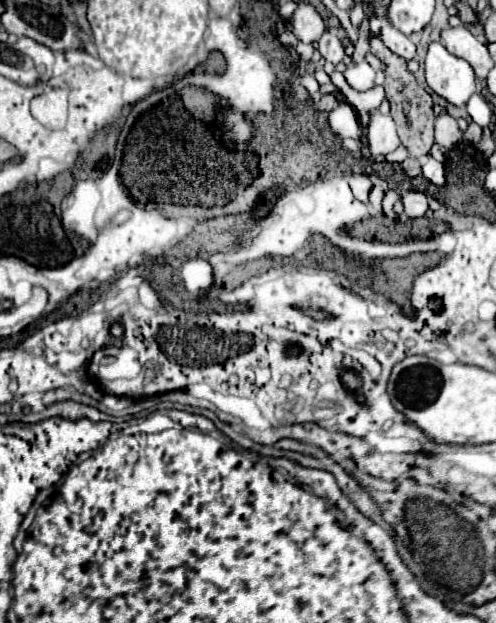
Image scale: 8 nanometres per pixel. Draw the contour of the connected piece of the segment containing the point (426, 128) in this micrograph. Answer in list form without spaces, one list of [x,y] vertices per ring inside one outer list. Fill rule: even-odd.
[[[370,32],[370,52],[376,58],[380,58],[384,62],[384,66],[386,66],[386,70],[384,70],[384,74],[386,74],[384,90],[386,90],[386,100],[390,102],[390,116],[396,122],[402,146],[414,158],[422,158],[422,156],[430,154],[430,148],[434,144],[434,114],[432,114],[434,102],[432,102],[430,94],[406,70],[406,60],[396,56],[396,54],[392,54],[374,32]]]

